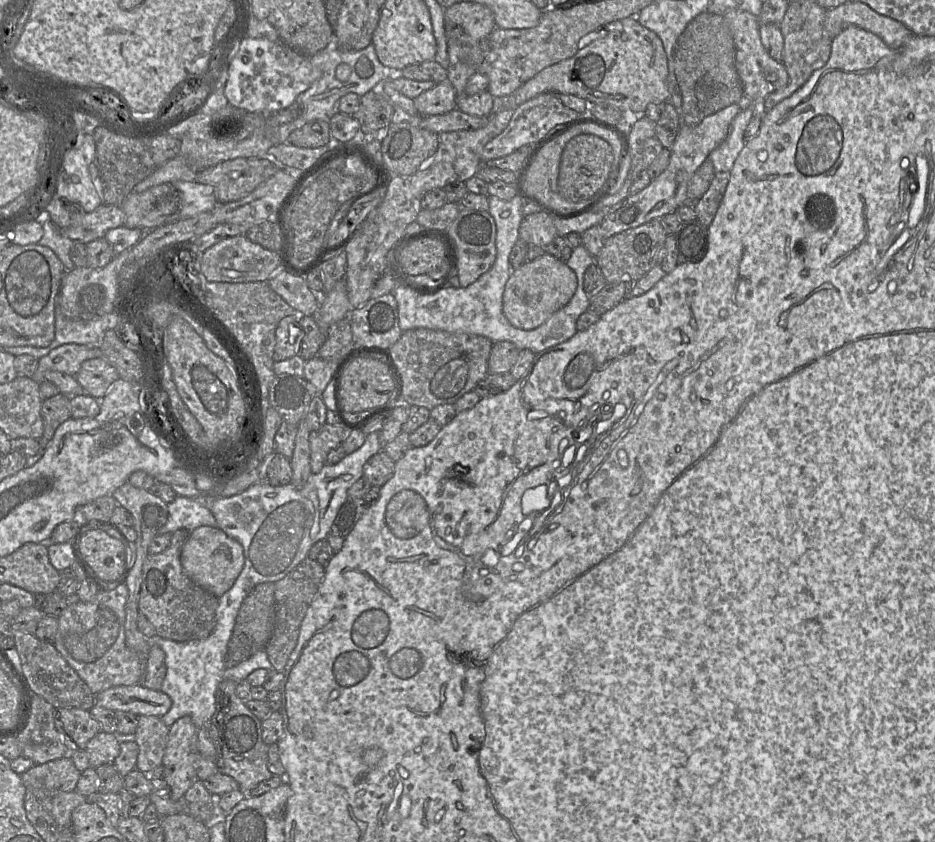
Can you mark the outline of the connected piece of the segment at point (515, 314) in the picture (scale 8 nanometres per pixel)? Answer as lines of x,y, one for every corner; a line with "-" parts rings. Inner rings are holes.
543,256
526,261
513,269
503,293
503,313
511,325
522,330
532,330
542,325
553,313
565,306
577,289
575,272
555,256

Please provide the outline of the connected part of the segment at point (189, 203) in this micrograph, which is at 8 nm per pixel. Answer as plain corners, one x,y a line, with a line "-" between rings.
181,180
173,182
173,185
179,191
181,197
178,219
190,218
203,212
209,212
212,211
218,204
224,204
218,203
215,196
215,190
210,185
202,184
196,181

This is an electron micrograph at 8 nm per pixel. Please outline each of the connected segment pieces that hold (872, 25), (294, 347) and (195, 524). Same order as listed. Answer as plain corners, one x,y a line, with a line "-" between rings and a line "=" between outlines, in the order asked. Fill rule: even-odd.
862,2
844,3
826,11
824,32
833,40
849,26
857,26
880,37
890,48
898,49
913,34
903,23
881,15
=
287,316
278,323
275,331
274,362
280,362
299,355
300,344
303,340
303,330
299,324
299,316
=
177,496
168,504
168,511
168,520
159,530
159,534
172,534
178,529
192,531
200,526
217,527
216,519
202,499

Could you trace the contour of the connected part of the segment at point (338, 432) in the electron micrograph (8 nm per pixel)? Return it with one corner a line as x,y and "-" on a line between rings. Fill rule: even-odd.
324,424
320,429
310,432
310,469
312,474
318,474
322,470
329,452
338,447
347,434
348,432
341,424

